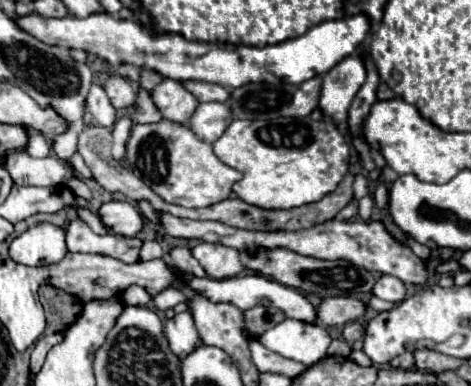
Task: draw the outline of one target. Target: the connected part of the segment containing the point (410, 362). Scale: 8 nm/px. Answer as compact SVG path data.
M406 351L406 353L402 353L400 357L392 359L390 365L392 365L393 368L412 369L412 367L414 367L414 355L412 355L412 351Z

